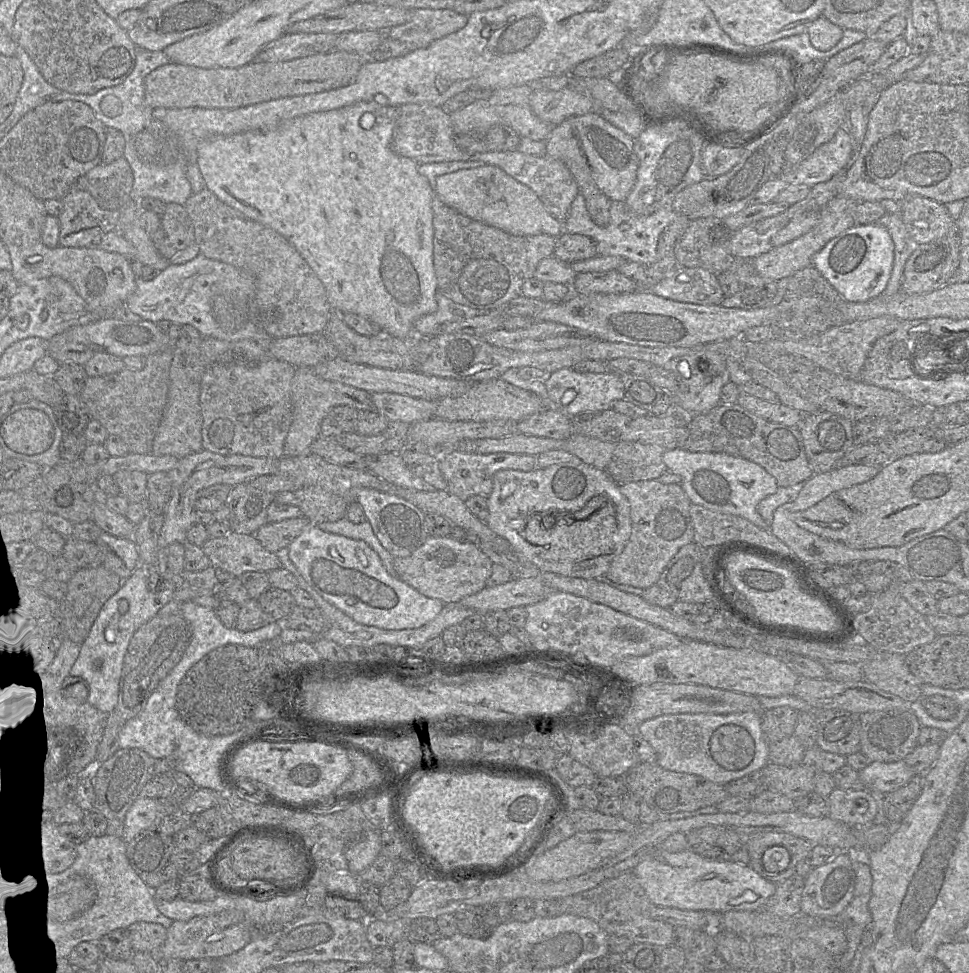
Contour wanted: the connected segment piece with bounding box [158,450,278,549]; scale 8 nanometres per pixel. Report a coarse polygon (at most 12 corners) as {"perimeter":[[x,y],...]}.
{"perimeter":[[207,450],[168,472],[158,548],[186,541],[200,490],[275,474],[277,460]]}

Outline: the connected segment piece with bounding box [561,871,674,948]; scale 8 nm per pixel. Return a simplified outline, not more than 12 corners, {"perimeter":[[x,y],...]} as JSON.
{"perimeter":[[633,871],[565,897],[563,914],[661,948],[674,926],[649,916]]}

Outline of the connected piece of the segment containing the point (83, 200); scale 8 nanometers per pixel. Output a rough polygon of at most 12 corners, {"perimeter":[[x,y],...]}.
{"perimeter":[[87,190],[69,191],[58,217],[58,245],[90,247],[115,231],[119,210]]}

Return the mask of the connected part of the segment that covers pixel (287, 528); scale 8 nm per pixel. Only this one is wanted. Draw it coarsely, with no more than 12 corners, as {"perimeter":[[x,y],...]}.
{"perimeter":[[304,516],[267,522],[254,535],[264,548],[288,547],[309,524]]}

